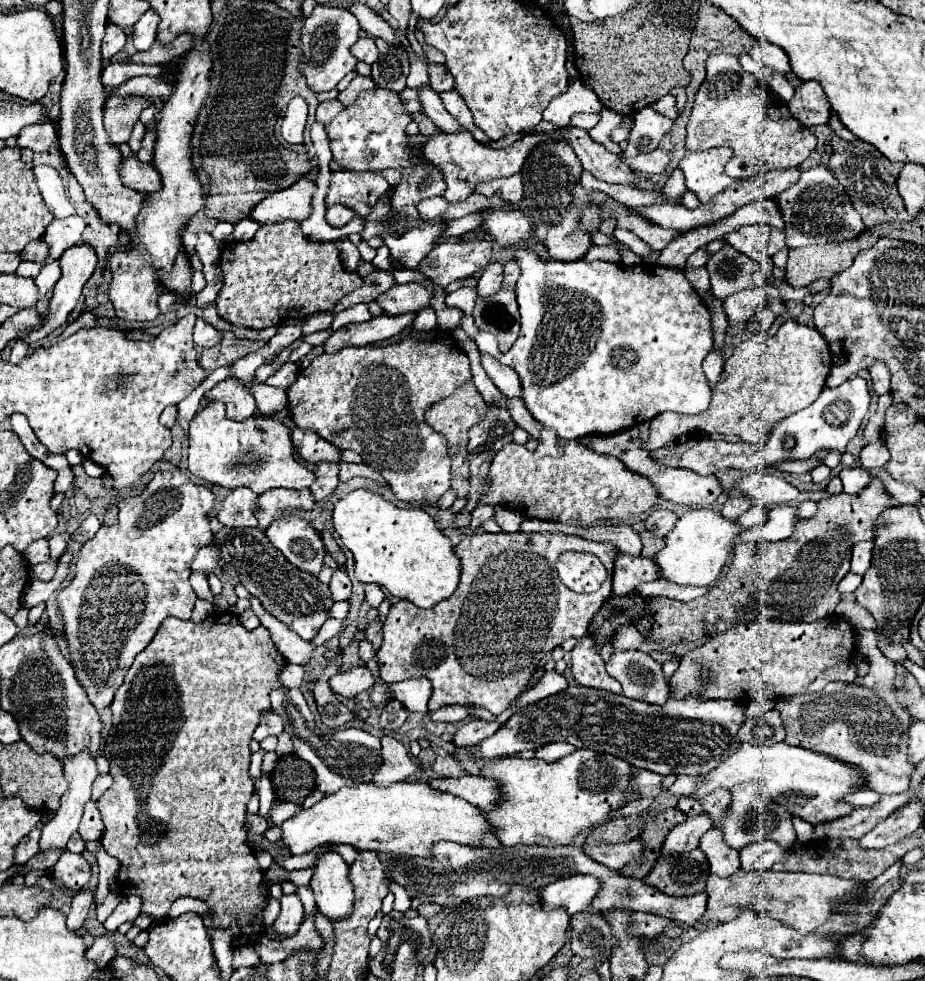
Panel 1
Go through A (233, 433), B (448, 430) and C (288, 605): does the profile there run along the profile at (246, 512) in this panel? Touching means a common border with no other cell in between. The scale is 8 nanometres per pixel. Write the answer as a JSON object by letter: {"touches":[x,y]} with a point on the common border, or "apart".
{"A":{"touches":[248,488]},"B":"apart","C":{"touches":[239,526]}}

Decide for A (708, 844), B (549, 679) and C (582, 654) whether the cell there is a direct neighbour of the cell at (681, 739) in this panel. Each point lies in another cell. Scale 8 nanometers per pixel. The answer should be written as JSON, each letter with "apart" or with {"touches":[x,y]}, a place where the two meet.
{"A":"apart","B":{"touches":[540,699]},"C":{"touches":[600,688]}}

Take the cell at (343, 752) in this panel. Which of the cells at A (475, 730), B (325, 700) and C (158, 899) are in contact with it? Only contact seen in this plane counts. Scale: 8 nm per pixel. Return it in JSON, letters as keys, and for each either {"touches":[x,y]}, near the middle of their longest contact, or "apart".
{"A":"apart","B":{"touches":[331,727]},"C":{"touches":[270,699]}}

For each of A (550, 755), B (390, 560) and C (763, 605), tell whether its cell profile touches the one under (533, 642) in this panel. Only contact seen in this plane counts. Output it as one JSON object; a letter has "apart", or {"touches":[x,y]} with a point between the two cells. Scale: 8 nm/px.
{"A":"apart","B":{"touches":[445,598]},"C":{"touches":[596,613]}}

